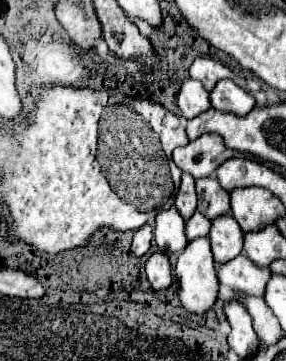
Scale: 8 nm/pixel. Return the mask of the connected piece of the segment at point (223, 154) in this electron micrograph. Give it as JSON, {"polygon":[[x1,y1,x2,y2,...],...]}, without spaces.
{"polygon":[[206,133,196,141,190,141,188,145,178,147,174,151,174,161,182,171,190,173,194,179,200,179,200,177,212,175,218,165,238,155,240,155,238,151,228,149,224,145,218,133]]}

